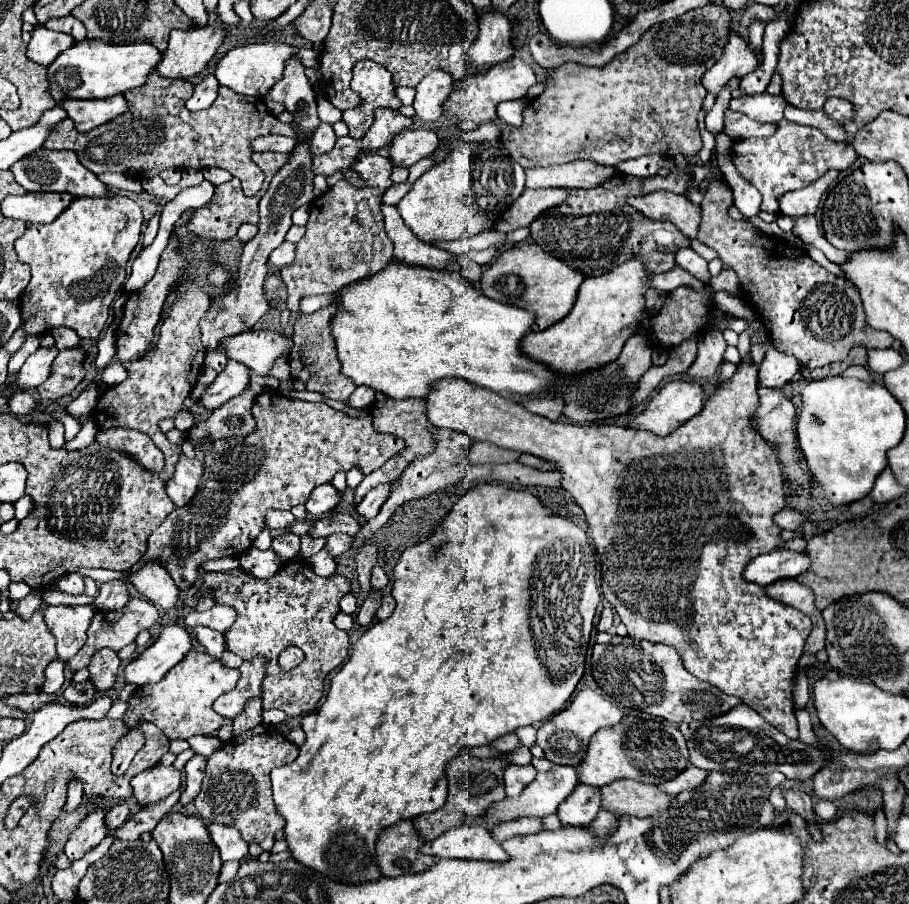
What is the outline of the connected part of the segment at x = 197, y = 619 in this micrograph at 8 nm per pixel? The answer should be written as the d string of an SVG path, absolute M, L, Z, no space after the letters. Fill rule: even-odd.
M214 605L208 611L192 611L186 615L186 627L196 627L196 625L206 625L214 631L228 631L234 621L236 621L236 609L230 605Z

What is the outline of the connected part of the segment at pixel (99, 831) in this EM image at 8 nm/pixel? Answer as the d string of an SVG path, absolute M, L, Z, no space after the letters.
M106 811L90 813L84 819L84 823L70 835L70 839L64 847L64 853L70 861L82 859L88 851L92 851L110 833L104 825L104 815L106 815Z

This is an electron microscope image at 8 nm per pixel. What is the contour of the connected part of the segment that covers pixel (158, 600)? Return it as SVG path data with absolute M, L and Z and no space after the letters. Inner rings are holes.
M150 563L142 567L138 573L130 573L130 581L140 591L142 597L152 599L152 603L162 607L164 611L170 611L176 607L180 589L176 587L168 571L158 563Z

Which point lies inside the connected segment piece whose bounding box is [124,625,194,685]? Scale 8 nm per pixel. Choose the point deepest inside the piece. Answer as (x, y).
(174, 643)

